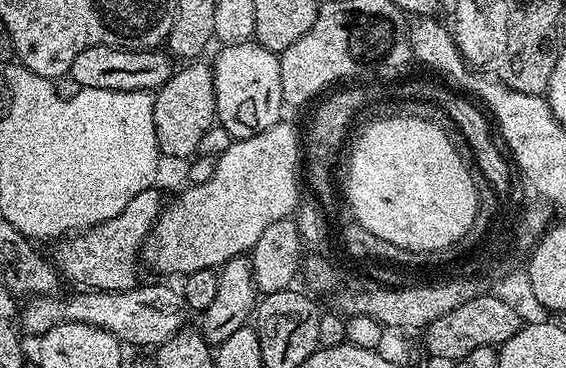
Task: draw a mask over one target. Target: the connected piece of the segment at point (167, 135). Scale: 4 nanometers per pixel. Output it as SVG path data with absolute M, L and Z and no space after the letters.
M188 62L185 68L177 67L173 71L172 77L154 92L154 134L158 138L161 157L185 156L191 157L196 152L198 142L202 139L202 134L217 123L216 118L216 91L214 90L214 78L212 69L207 63Z

